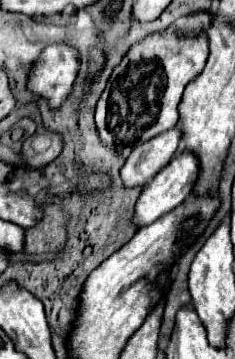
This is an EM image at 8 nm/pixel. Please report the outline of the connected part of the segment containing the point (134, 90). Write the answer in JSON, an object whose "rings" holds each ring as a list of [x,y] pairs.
{"rings":[[[165,30],[165,32],[151,34],[151,36],[143,38],[141,42],[133,44],[127,50],[127,54],[123,54],[121,62],[113,68],[107,88],[95,108],[95,124],[97,124],[99,136],[103,138],[103,142],[107,142],[115,150],[123,152],[127,148],[127,152],[129,152],[135,144],[147,142],[147,140],[155,138],[157,134],[175,128],[179,122],[179,104],[183,98],[183,90],[185,90],[187,82],[191,82],[191,78],[195,78],[195,74],[199,74],[199,70],[203,70],[207,56],[209,56],[207,34],[189,34],[187,38],[179,38],[177,34]]]}

